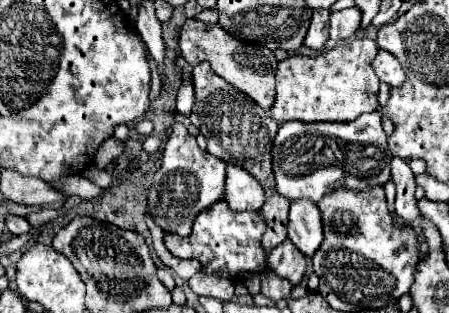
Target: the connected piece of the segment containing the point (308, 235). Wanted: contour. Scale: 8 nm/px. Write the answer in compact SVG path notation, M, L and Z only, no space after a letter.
M311 200L291 202L289 240L309 258L317 252L317 248L323 242L323 228L321 228L321 212L315 202Z

